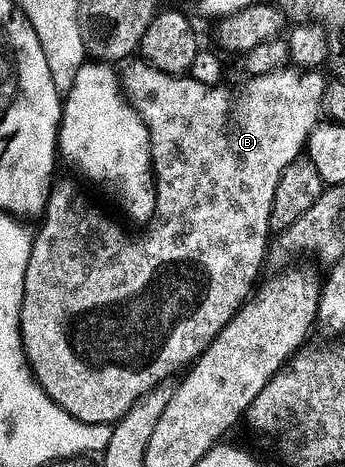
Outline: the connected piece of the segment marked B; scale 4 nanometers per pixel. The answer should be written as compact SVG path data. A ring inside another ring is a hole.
M135 61L131 68L121 75L122 93L127 102L135 108L143 119L151 138L151 162L153 164L153 178L157 193L157 209L144 235L130 235L115 219L110 219L99 207L94 207L83 195L75 192L75 187L67 183L52 190L51 200L47 202L47 209L42 216L43 228L37 231L31 244L29 269L25 273L25 301L21 309L21 333L23 334L23 348L27 354L27 365L31 369L35 380L43 386L43 391L58 407L63 407L77 421L82 423L116 424L133 410L136 403L140 403L150 391L164 386L178 371L186 372L208 349L213 341L221 334L231 320L243 310L245 304L252 298L259 274L263 271L263 262L269 259L268 252L247 251L247 223L255 227L255 235L259 239L270 240L271 218L275 212L275 198L277 185L281 185L281 177L289 165L304 154L308 146L308 139L320 126L319 114L324 114L324 95L327 91L328 80L322 79L319 73L303 73L298 70L282 69L271 75L254 76L248 78L240 95L226 91L226 86L216 88L199 84L190 77L166 75L161 73L150 63Z

